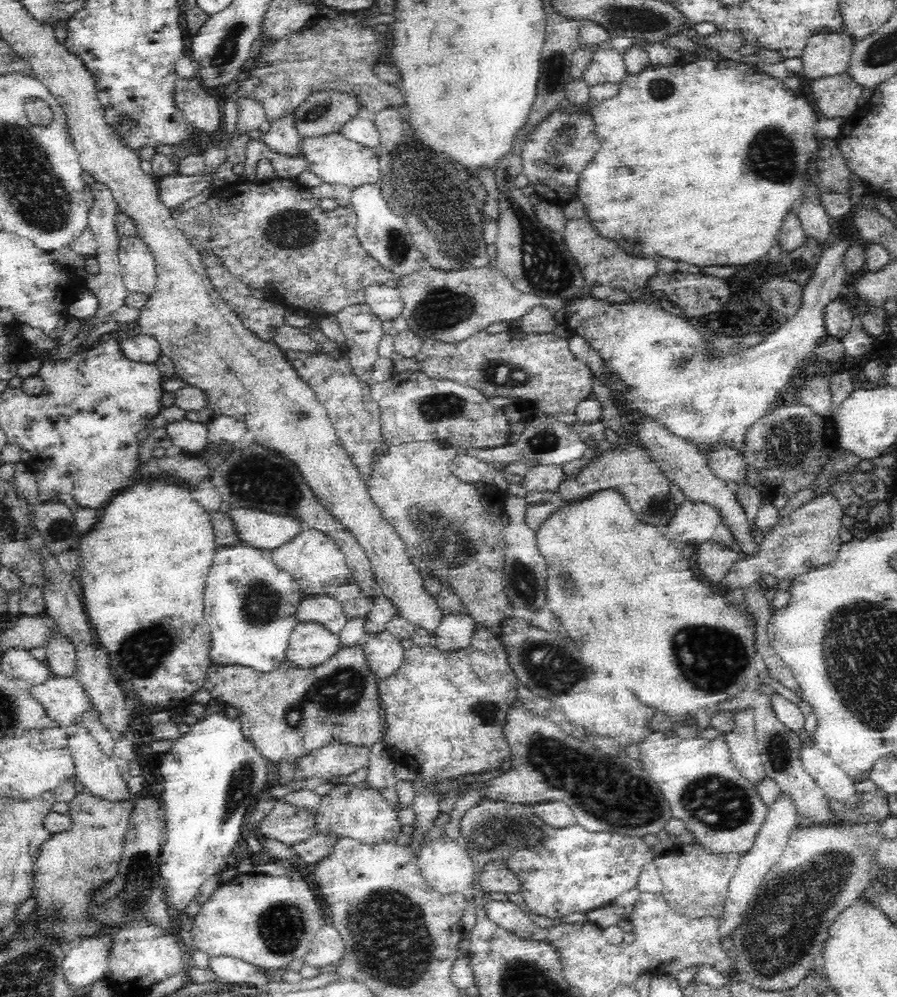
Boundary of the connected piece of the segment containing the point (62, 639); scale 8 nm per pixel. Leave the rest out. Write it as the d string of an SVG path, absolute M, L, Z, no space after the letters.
M44 608L35 615L36 619L46 619L50 627L45 632L43 647L46 650L45 660L52 676L72 676L76 668L77 648L72 641L58 628L53 615Z

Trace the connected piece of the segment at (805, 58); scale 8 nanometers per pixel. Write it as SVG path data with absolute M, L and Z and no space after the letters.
M820 32L807 38L800 56L804 66L802 76L807 79L816 79L848 71L853 44L854 42L850 40L850 37L846 36L843 32Z

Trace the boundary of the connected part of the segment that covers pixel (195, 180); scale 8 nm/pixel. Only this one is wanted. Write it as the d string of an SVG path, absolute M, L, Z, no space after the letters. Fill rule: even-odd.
M178 173L166 174L157 178L159 188L159 200L169 209L186 203L191 196L194 196L204 185L212 182L211 174L202 176L200 173L195 175L185 175Z

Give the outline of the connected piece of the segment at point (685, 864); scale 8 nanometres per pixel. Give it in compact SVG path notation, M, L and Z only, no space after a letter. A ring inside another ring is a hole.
M696 842L660 854L654 864L661 876L661 894L671 912L688 918L721 915L730 881L740 868L744 855L736 851L714 851L712 847Z

